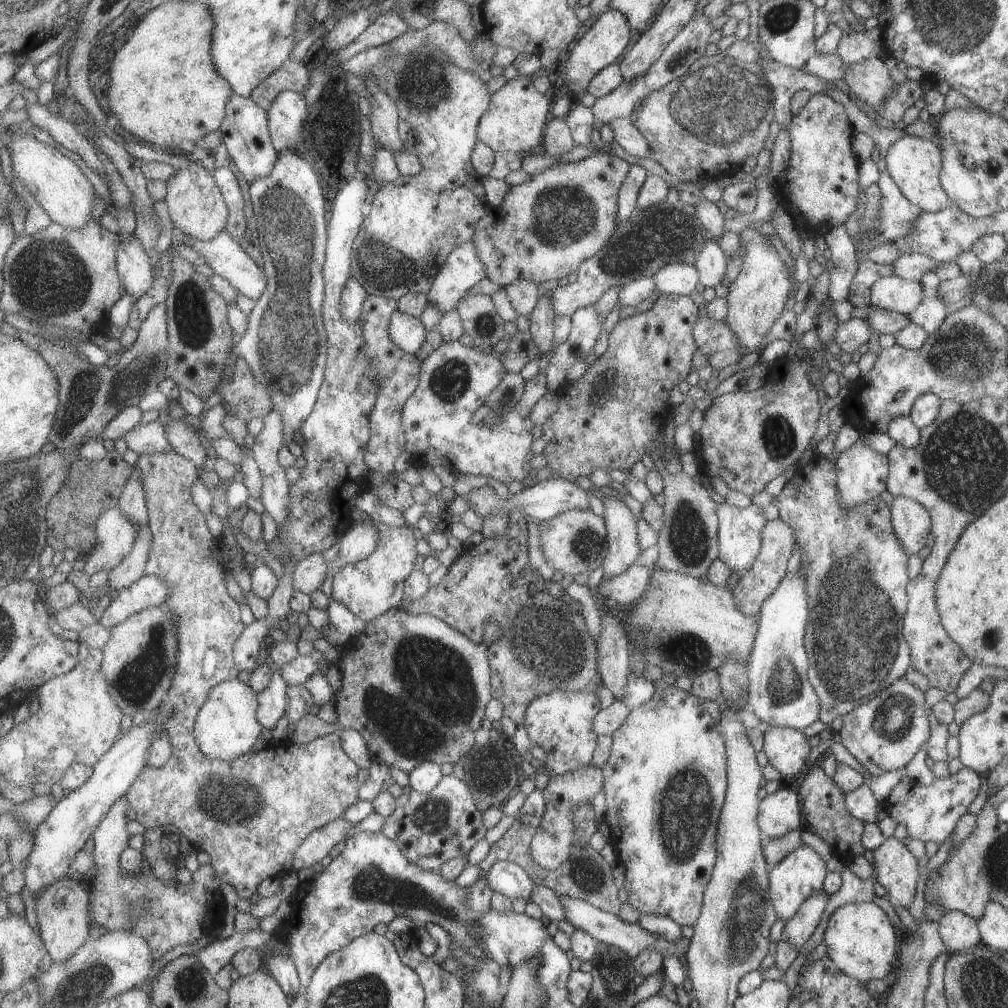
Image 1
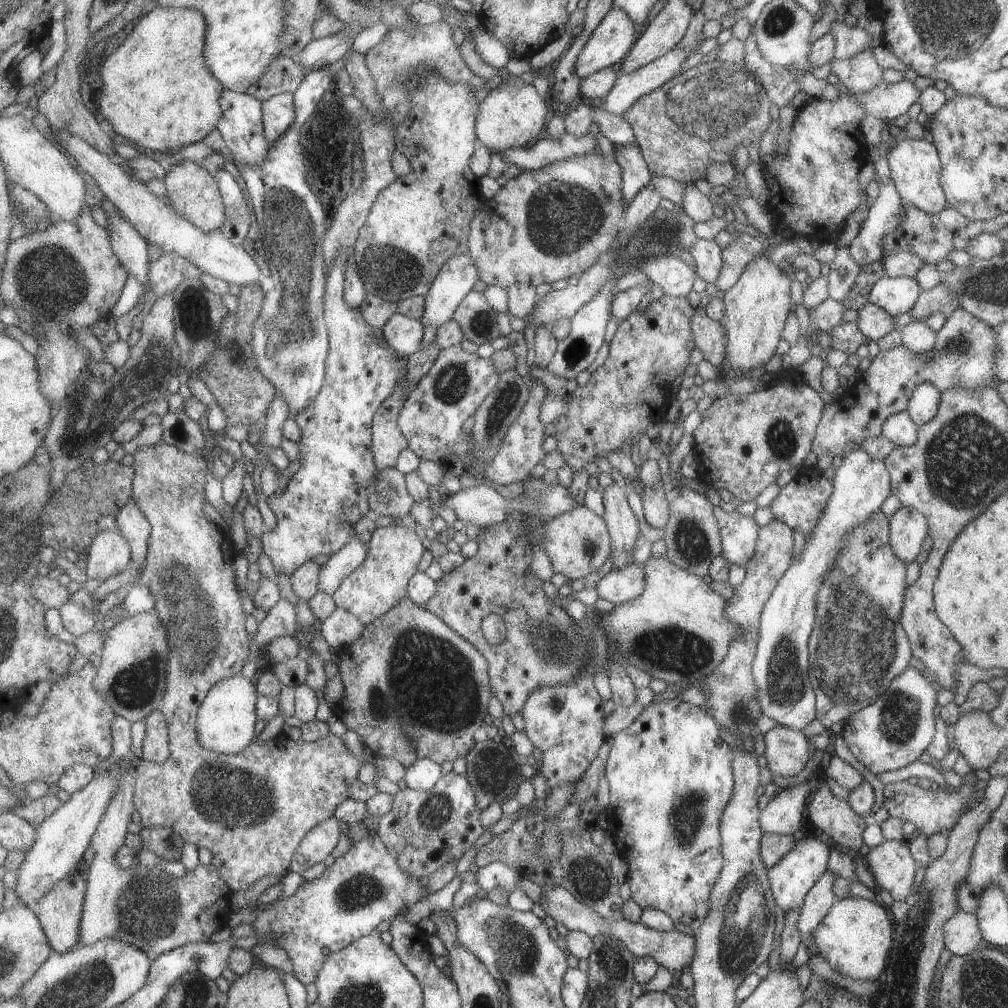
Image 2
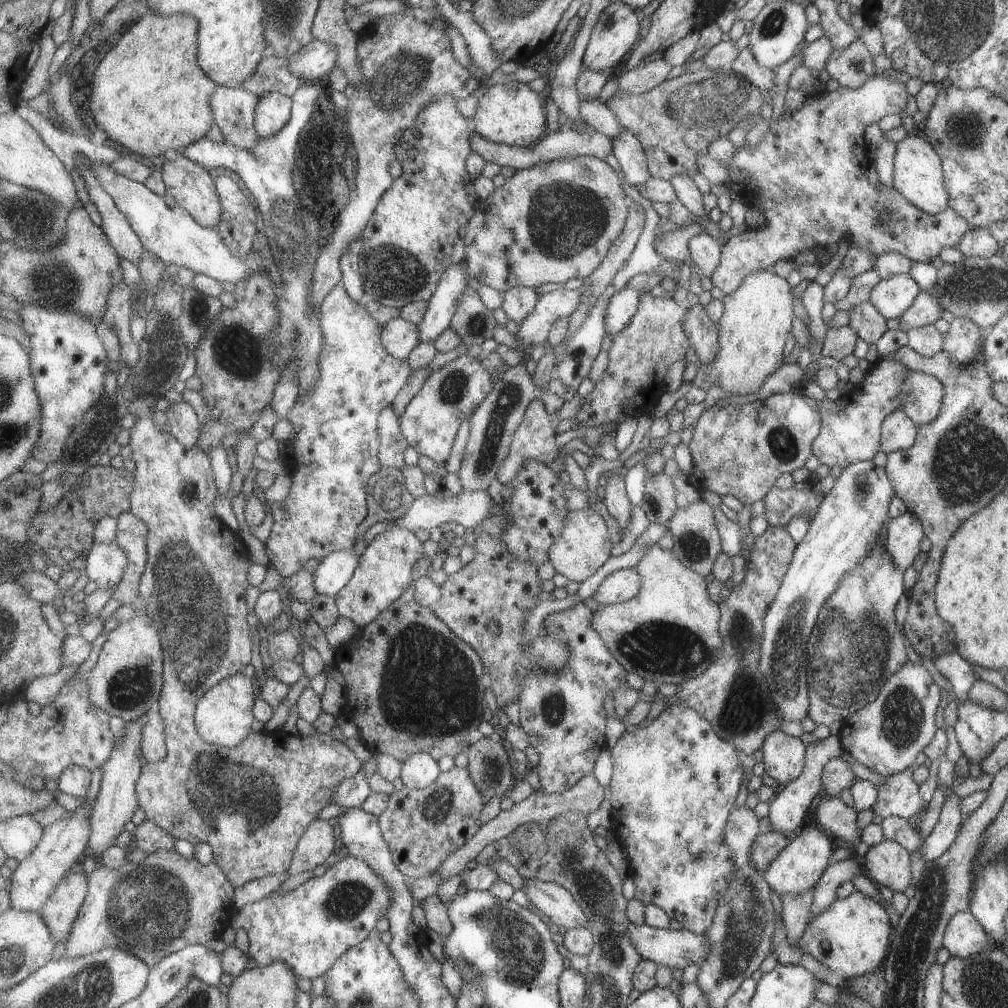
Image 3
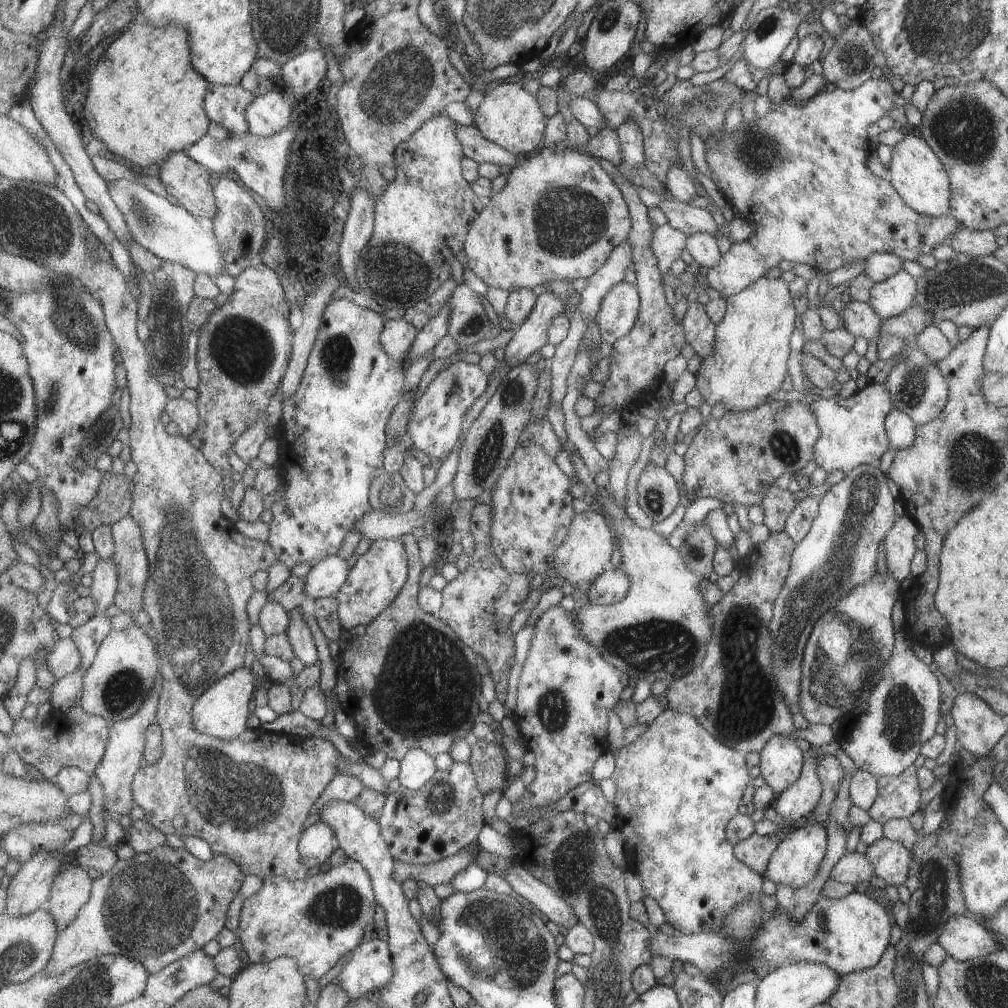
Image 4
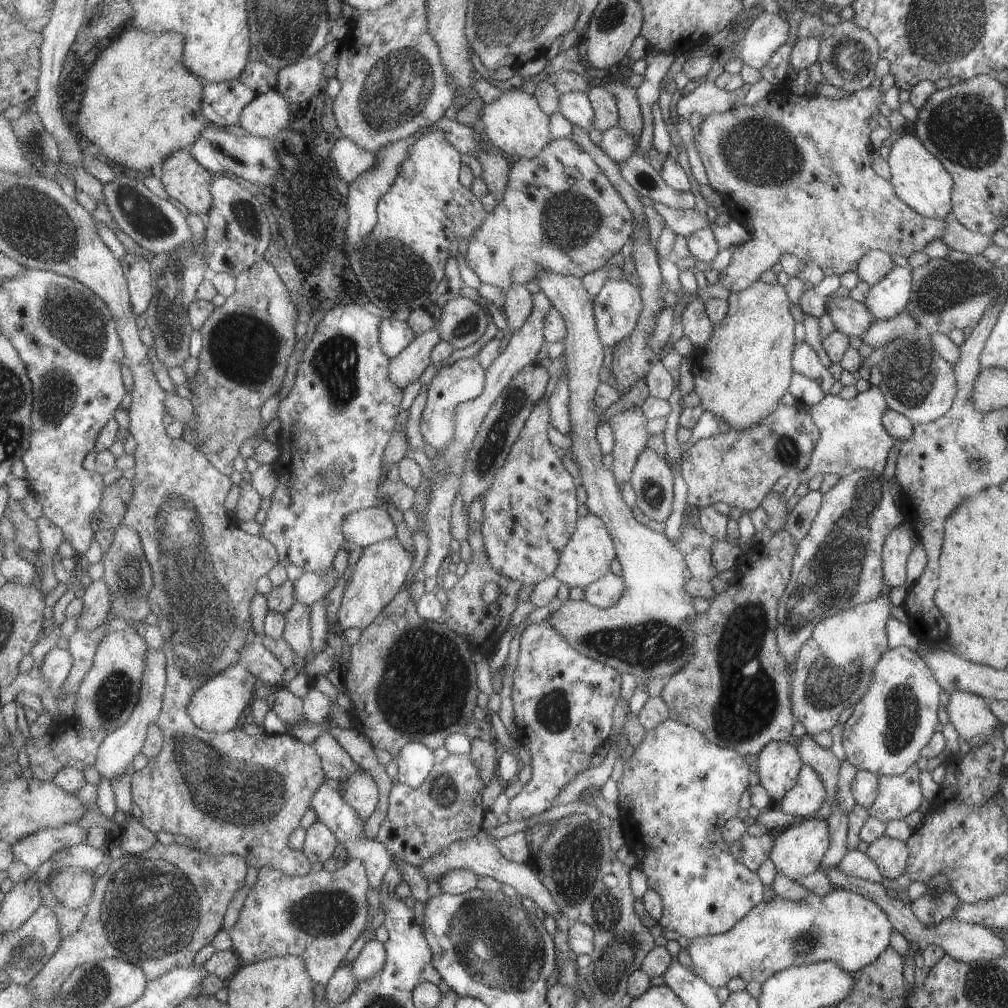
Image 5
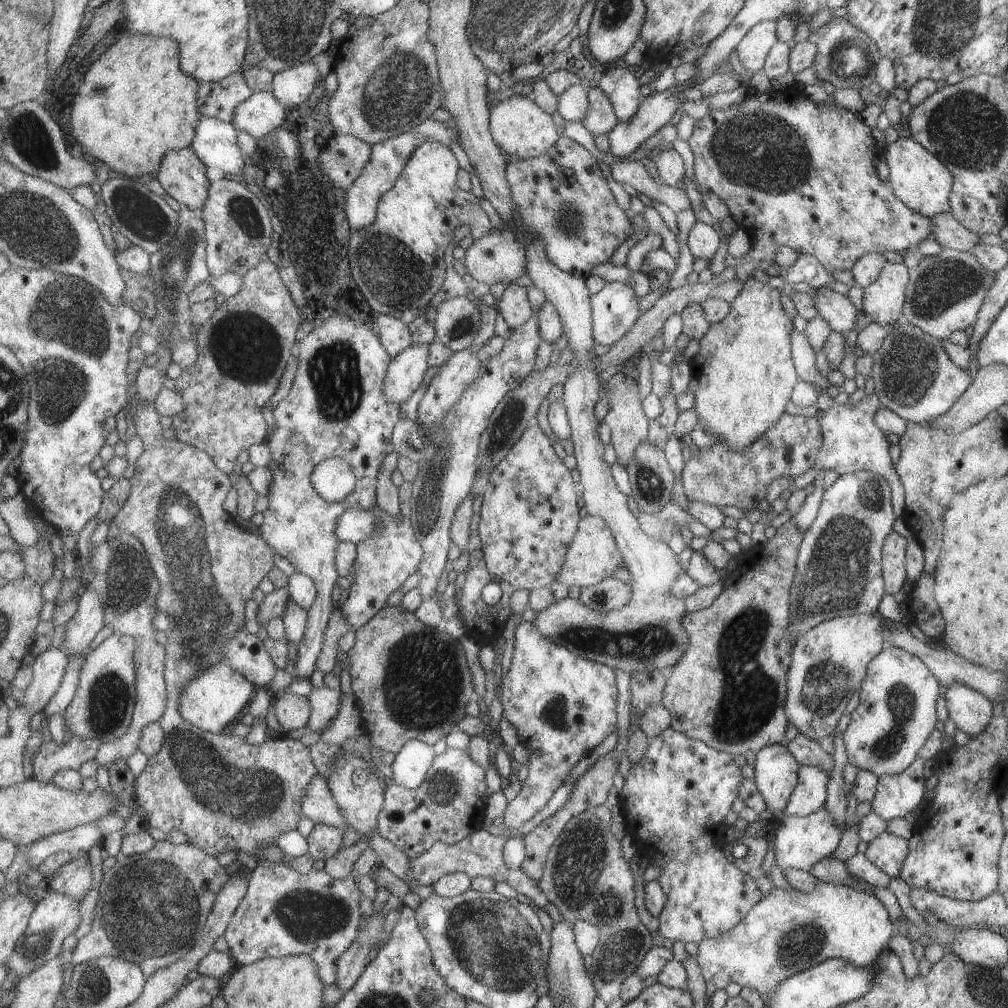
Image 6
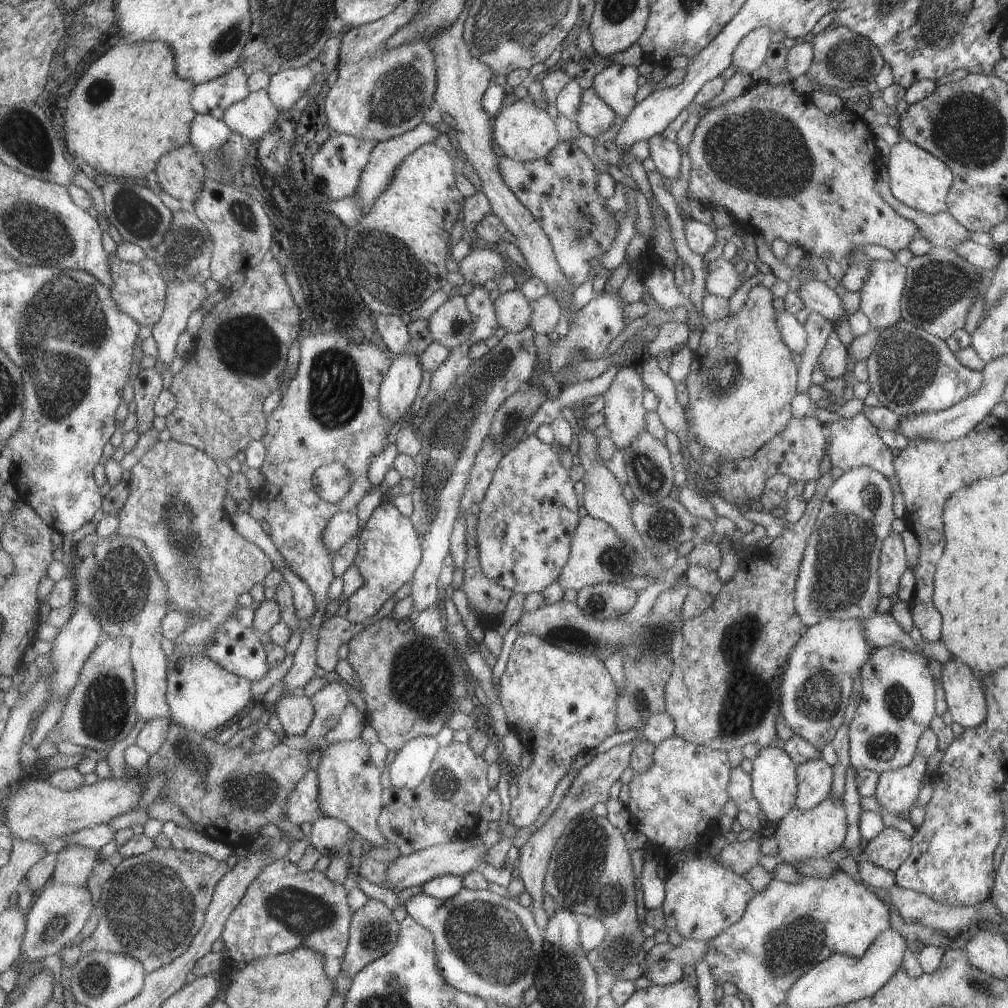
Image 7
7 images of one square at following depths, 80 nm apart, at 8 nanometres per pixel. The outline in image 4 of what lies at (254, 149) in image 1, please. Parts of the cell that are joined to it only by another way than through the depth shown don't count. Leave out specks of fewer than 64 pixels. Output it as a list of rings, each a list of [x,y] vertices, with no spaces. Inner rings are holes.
[[[210,84],[206,94],[206,111],[216,124],[231,131],[231,137],[250,132],[246,110],[256,96],[238,85]]]

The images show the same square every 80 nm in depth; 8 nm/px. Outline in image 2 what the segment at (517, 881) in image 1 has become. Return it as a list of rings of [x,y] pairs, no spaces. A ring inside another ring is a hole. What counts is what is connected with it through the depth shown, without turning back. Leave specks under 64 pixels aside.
[[[496,862],[488,864],[483,868],[473,869],[472,881],[477,882],[484,891],[490,891],[494,888],[503,887],[511,892],[515,890],[515,882],[524,878],[518,870]]]

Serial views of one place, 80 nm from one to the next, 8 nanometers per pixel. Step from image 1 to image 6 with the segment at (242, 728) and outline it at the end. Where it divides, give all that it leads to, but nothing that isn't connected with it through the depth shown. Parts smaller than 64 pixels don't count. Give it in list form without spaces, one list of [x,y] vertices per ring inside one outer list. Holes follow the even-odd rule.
[[[215,663],[198,674],[196,679],[184,688],[180,704],[181,714],[185,720],[204,731],[225,732],[224,726],[227,723],[232,725],[239,719],[254,698],[256,690],[256,684],[243,676],[243,673],[236,671],[229,663]]]

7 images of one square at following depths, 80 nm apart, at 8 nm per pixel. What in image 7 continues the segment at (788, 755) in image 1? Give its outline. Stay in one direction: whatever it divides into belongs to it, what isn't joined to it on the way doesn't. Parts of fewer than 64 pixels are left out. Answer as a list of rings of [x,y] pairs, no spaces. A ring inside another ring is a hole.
[[[771,746],[759,748],[755,755],[757,756],[751,760],[752,769],[748,774],[751,779],[751,794],[757,801],[764,818],[777,823],[796,802],[797,765],[783,749]]]

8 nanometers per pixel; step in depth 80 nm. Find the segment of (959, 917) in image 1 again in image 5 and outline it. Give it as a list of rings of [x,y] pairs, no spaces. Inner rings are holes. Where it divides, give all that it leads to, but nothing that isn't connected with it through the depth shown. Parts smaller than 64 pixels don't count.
[[[837,867],[827,869],[824,875],[827,877],[827,880],[832,883],[833,887],[859,893],[861,896],[874,901],[889,917],[891,926],[895,928],[899,934],[902,934],[908,943],[913,943],[915,940],[918,944],[918,948],[921,950],[928,944],[935,944],[935,946],[939,946],[939,948],[943,949],[944,954],[948,954],[956,961],[962,963],[973,963],[975,961],[989,962],[990,960],[997,959],[1001,955],[1007,954],[1005,946],[1003,946],[1003,941],[1000,939],[1000,934],[993,930],[983,928],[973,923],[964,923],[955,920],[953,917],[943,919],[938,924],[923,925],[913,916],[908,904],[903,905],[899,902],[901,898],[887,897],[885,893],[886,890],[881,884],[844,875]]]

